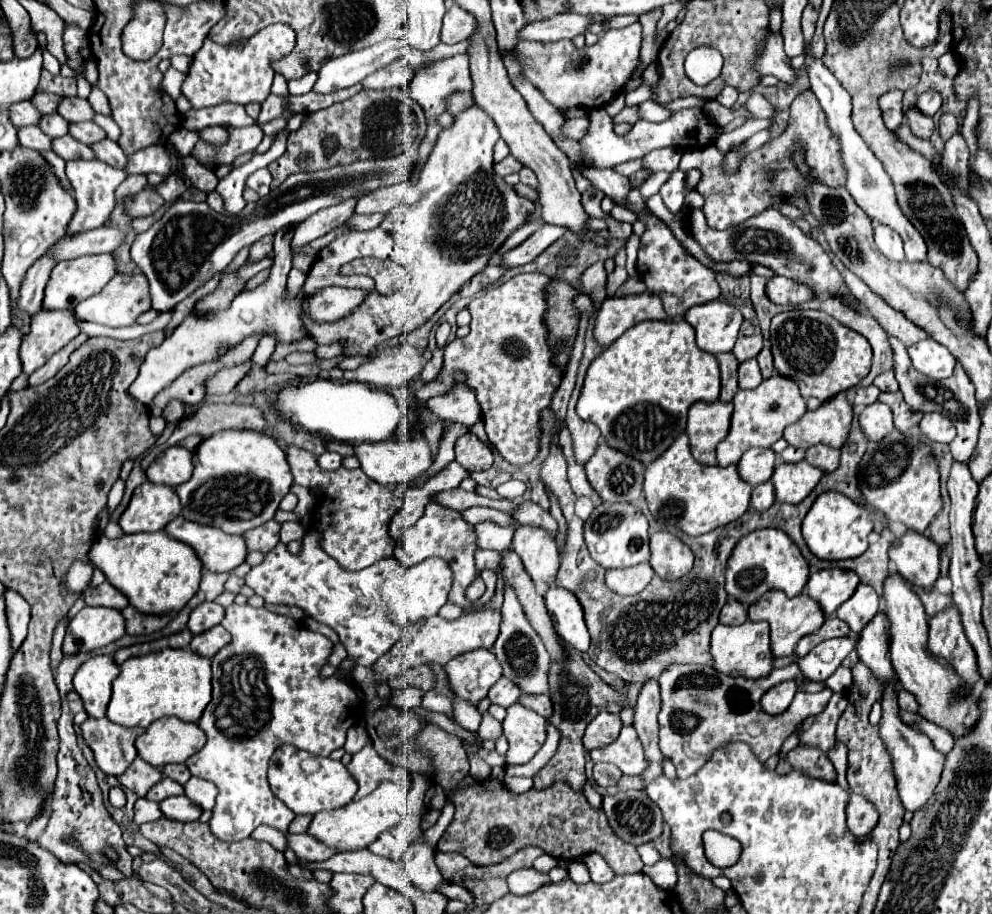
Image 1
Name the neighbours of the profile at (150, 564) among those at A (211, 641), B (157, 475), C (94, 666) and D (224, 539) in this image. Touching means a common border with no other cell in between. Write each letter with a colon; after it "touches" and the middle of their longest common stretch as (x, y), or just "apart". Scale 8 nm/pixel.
A: apart
B: apart
C: apart
D: touches (187, 544)

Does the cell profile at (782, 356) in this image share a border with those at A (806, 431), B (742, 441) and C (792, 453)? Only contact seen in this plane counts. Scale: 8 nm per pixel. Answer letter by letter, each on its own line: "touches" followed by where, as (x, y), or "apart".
A: touches (835, 395)
B: touches (795, 382)
C: apart

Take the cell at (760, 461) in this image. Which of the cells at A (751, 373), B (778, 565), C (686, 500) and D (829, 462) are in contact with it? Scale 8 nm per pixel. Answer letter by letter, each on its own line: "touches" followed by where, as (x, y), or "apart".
A: apart
B: apart
C: touches (741, 477)
D: apart

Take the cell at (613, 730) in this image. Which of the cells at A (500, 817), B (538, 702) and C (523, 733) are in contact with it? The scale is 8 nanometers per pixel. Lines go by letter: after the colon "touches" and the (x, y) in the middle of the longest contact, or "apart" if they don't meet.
A: apart
B: apart
C: apart

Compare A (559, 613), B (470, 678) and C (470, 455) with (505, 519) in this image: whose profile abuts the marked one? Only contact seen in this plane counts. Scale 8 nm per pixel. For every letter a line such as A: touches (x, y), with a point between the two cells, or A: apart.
A: apart
B: apart
C: apart

